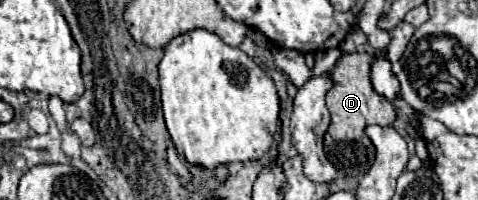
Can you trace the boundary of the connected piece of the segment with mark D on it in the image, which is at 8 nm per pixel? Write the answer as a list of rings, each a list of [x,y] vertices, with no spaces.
[[[356,51],[356,53],[342,55],[336,61],[334,69],[328,73],[334,85],[326,93],[326,105],[330,111],[330,127],[324,135],[324,153],[328,161],[348,177],[362,175],[368,171],[368,165],[372,165],[374,149],[372,149],[372,143],[366,139],[364,125],[372,125],[372,123],[392,125],[392,121],[396,119],[394,105],[372,89],[370,65],[372,65],[372,55],[366,51]]]

